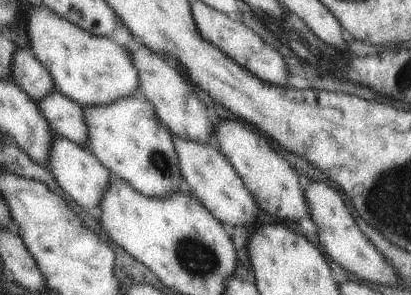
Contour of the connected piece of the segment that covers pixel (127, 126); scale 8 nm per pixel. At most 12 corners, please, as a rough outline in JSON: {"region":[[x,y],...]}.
{"region":[[138,93],[81,109],[87,149],[149,197],[186,191],[172,133]]}

